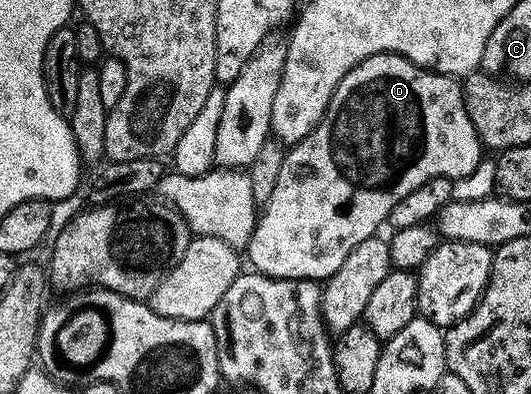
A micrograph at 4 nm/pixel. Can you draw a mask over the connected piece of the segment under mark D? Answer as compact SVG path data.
M374 54L361 64L357 64L347 73L337 84L333 96L327 105L327 113L322 120L315 125L313 132L305 136L302 140L294 143L286 151L284 162L281 164L281 172L277 175L277 184L273 192L269 195L268 202L258 211L255 219L253 234L247 244L245 258L252 262L254 269L260 274L270 278L302 278L304 280L326 280L341 268L345 256L361 244L361 240L369 240L376 237L378 228L382 222L386 223L391 216L393 204L405 200L409 192L421 188L434 178L464 178L477 168L477 164L484 161L485 147L481 139L477 136L477 128L473 128L473 120L469 118L469 112L465 108L463 99L463 84L458 77L449 74L437 74L434 70L425 70L418 66L416 62L411 62L408 58L402 58L400 54Z

